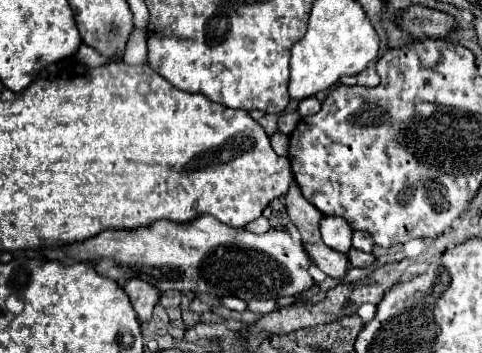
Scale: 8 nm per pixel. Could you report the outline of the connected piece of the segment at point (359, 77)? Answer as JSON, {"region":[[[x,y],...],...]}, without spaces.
{"region":[[[369,64],[361,74],[355,74],[351,78],[345,78],[343,82],[345,84],[357,84],[357,86],[377,86],[379,74],[375,70],[375,64]]]}

